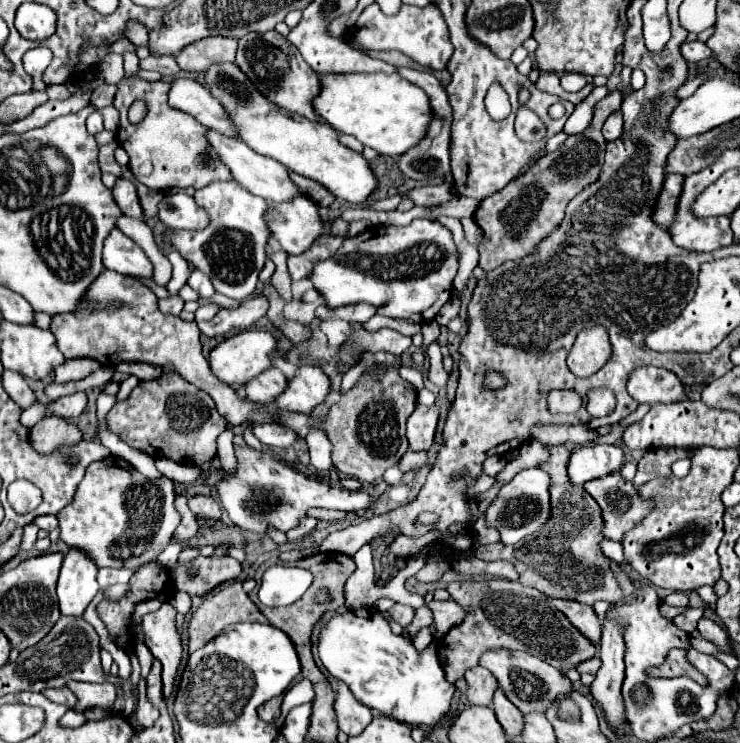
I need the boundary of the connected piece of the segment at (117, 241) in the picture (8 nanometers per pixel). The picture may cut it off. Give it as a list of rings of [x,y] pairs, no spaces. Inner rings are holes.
[[[119,229],[111,231],[103,247],[103,265],[129,277],[153,277],[153,265],[143,249]]]

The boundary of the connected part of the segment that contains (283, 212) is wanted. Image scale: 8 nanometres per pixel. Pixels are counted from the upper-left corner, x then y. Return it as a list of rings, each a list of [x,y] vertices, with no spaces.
[[[295,197],[291,203],[273,203],[265,219],[289,255],[305,253],[325,231],[317,205],[307,197]]]

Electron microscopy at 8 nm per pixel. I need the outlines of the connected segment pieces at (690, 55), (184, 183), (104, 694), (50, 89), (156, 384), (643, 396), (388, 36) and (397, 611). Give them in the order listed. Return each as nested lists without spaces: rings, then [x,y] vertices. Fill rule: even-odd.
[[[685,41],[681,45],[681,53],[689,63],[697,63],[697,61],[707,59],[711,55],[711,49],[701,41]]]
[[[121,79],[117,83],[115,107],[121,113],[121,125],[117,139],[121,147],[129,153],[129,169],[133,175],[147,185],[149,189],[171,189],[171,187],[195,187],[201,189],[213,181],[233,181],[231,171],[223,165],[223,161],[215,155],[215,149],[207,143],[207,129],[193,117],[179,109],[173,109],[167,103],[167,93],[171,83],[167,81],[145,81],[145,79]],[[133,99],[145,99],[149,105],[147,117],[133,125],[127,119],[127,111]]]
[[[71,681],[67,685],[77,695],[77,707],[75,711],[87,711],[91,707],[111,709],[117,697],[114,685],[110,683],[86,683]]]
[[[51,84],[46,88],[46,93],[49,99],[68,99],[72,96],[72,94],[63,86]]]
[[[169,373],[153,381],[141,381],[127,401],[115,403],[107,415],[109,429],[127,445],[147,455],[165,457],[178,463],[203,465],[217,455],[217,437],[227,427],[213,399],[187,383],[181,375]]]
[[[659,367],[635,369],[627,381],[627,391],[637,403],[645,403],[645,405],[675,403],[689,399],[687,389],[679,381],[679,377]]]
[[[371,3],[365,7],[355,23],[355,29],[345,37],[345,43],[359,51],[381,51],[381,49],[397,49],[405,53],[409,59],[423,67],[431,69],[445,69],[447,61],[453,55],[451,39],[447,23],[441,15],[441,11],[429,3],[427,7],[415,7],[415,5],[403,5],[399,13],[385,15],[377,3]]]
[[[393,605],[391,609],[389,609],[389,613],[391,613],[391,617],[405,629],[411,621],[413,621],[413,617],[415,617],[415,611],[413,611],[413,607],[407,607],[407,605]]]

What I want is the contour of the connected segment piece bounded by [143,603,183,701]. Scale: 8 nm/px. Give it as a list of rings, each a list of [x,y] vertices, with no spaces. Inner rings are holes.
[[[163,603],[159,611],[147,613],[143,617],[145,643],[163,665],[163,699],[165,701],[175,691],[175,675],[183,657],[183,641],[175,625],[175,615],[177,611],[169,603]]]

